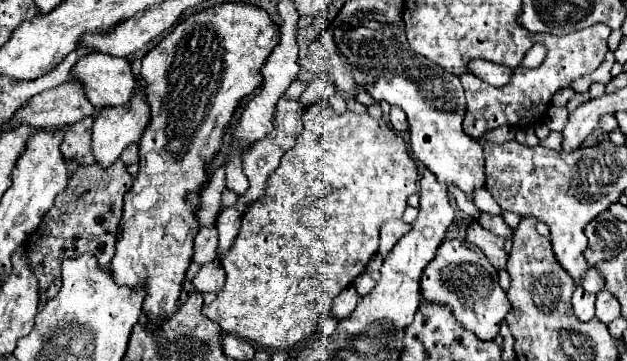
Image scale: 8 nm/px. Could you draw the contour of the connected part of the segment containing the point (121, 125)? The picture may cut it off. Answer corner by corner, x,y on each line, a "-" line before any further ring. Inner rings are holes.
136,77
136,97
132,97
128,107
126,105
122,105
122,107
104,107
94,117
92,151
94,151
96,163
100,163
104,167
112,165
128,145
140,141
148,121
150,121
150,109
148,109
148,101
144,97
144,81
140,77

